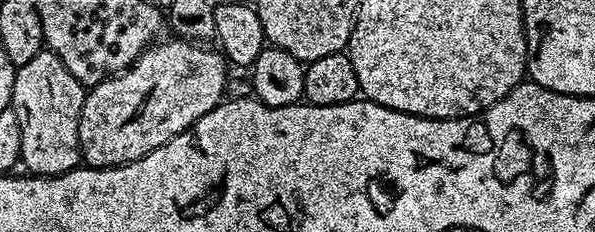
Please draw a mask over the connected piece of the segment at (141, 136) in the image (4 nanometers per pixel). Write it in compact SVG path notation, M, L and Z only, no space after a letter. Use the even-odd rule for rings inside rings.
M183 38L171 39L153 43L126 72L87 89L78 122L80 159L87 167L113 168L134 162L150 154L150 150L158 150L158 146L170 142L170 138L188 131L198 122L198 118L210 114L210 110L214 110L225 99L224 87L228 84L230 71L225 57L215 47Z

